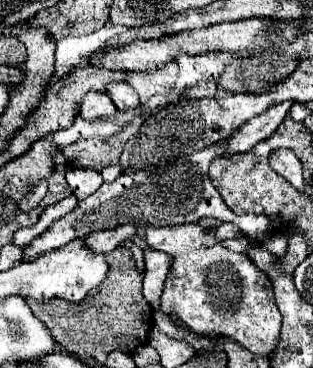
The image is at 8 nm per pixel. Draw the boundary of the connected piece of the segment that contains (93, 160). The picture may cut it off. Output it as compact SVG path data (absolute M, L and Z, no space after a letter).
M137 112L137 116L111 138L87 138L63 146L61 152L65 154L67 164L75 168L93 168L97 172L101 172L105 166L117 164L125 142L129 140L131 134L137 134L145 116L147 116L145 112Z

